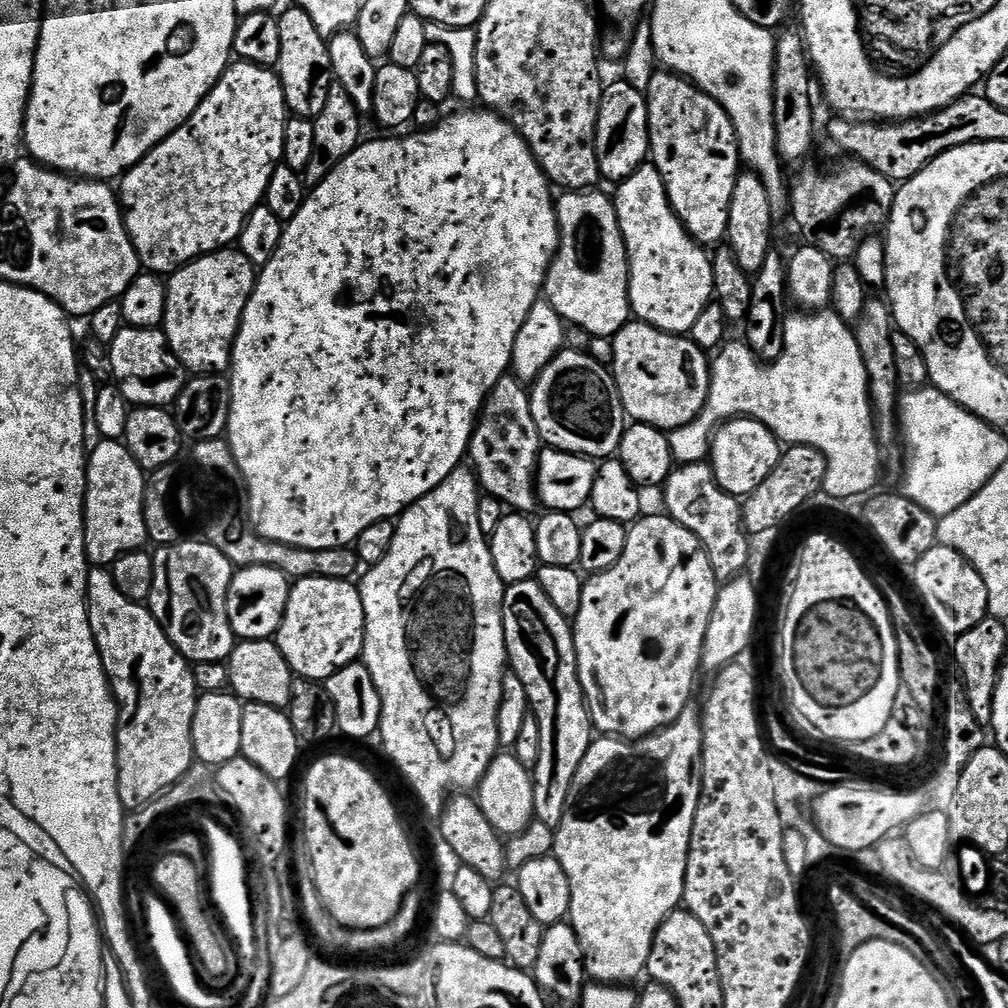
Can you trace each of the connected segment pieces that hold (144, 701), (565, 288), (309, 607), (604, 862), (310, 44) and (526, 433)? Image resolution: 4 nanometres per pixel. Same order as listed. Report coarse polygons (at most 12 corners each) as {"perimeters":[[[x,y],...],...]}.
{"perimeters":[[[111,571],[86,582],[116,698],[118,798],[190,770],[193,665]],[[565,191],[542,296],[571,327],[630,323],[613,197]],[[352,580],[295,581],[274,639],[297,677],[361,659]],[[704,722],[593,739],[554,855],[601,984],[681,907]],[[279,13],[274,71],[293,116],[315,120],[334,82],[310,14]],[[506,374],[484,399],[467,459],[479,487],[538,508],[540,431]]]}

